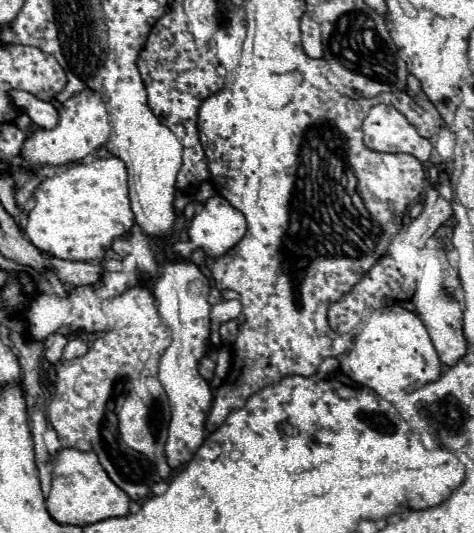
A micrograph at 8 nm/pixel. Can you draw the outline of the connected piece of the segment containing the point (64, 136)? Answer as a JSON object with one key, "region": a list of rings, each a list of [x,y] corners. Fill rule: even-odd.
{"region":[[[84,89],[72,95],[58,107],[60,121],[54,129],[34,129],[30,131],[20,157],[22,167],[32,169],[36,165],[72,165],[82,161],[88,153],[108,143],[108,113],[102,105],[102,95],[92,89]]]}

